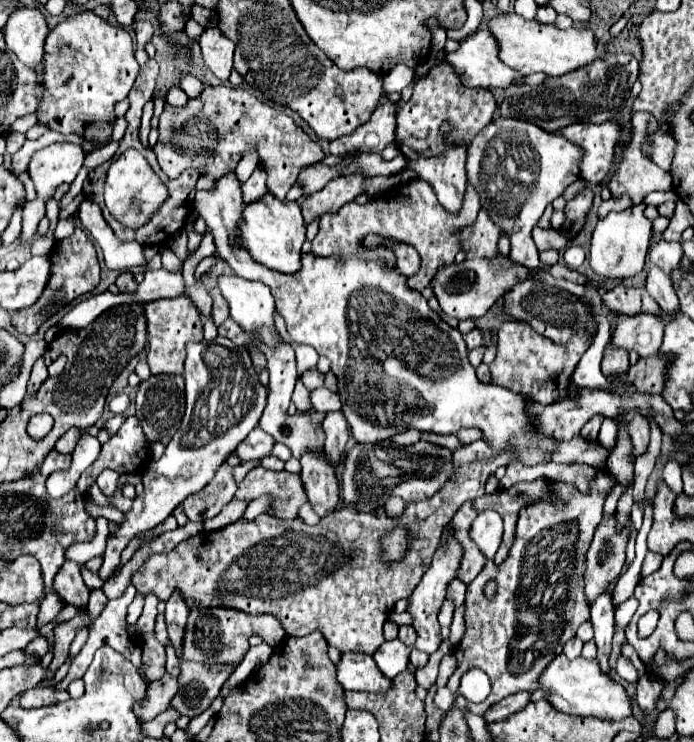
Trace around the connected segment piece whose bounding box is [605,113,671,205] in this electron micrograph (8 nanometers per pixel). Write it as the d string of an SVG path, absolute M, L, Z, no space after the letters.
M649 113L632 114L631 138L625 143L625 147L623 147L623 151L621 151L621 161L619 161L619 165L617 165L617 169L615 169L615 175L611 175L611 177L605 181L605 185L611 189L613 195L621 197L623 193L629 193L635 205L637 205L647 193L651 193L651 191L671 191L671 175L669 175L669 171L663 171L661 167L653 165L653 161L647 159L647 157L641 153L641 149L639 149L641 143L645 141L645 135L647 135L647 121L649 121L649 117L651 117Z

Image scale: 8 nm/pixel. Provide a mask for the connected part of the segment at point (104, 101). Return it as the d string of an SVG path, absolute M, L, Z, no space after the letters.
M83 7L75 11L71 17L61 17L59 25L45 39L43 95L37 107L37 123L45 123L45 127L61 135L81 135L101 147L111 139L115 105L129 95L139 65L125 29L109 25Z

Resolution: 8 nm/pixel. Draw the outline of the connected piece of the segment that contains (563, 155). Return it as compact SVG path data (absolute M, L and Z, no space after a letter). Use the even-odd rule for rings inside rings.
M495 117L469 143L467 181L481 193L483 209L487 209L503 233L511 237L509 259L513 263L527 269L539 267L539 251L531 239L531 229L537 225L545 207L579 179L579 159L581 149L565 137L547 133L533 123L519 119ZM513 147L517 149L519 159L515 159Z

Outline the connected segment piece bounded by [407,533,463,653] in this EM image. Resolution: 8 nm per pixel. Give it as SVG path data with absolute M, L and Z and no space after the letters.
M447 535L447 541L435 551L433 555L433 561L429 565L429 569L425 571L421 583L417 585L417 589L413 591L413 595L409 595L409 607L407 607L407 613L411 613L413 617L413 629L417 631L417 643L415 647L425 651L425 653L435 653L439 643L441 643L441 637L439 637L439 623L437 623L437 611L445 599L445 593L447 593L447 587L449 583L457 577L457 569L459 569L459 563L461 563L461 555L463 555L463 547L457 543L457 539L451 535Z

